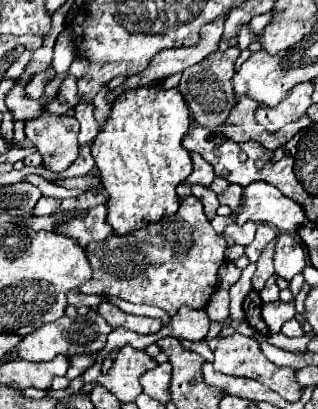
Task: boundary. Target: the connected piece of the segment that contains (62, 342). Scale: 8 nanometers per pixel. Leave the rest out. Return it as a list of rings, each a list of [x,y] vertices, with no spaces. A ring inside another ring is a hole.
[[[90,311],[88,315],[76,315],[76,317],[64,315],[60,317],[60,321],[46,323],[40,329],[26,335],[20,341],[16,355],[26,361],[50,361],[56,355],[94,355],[104,347],[110,331],[112,327],[104,321],[104,317],[100,317],[98,311]]]

